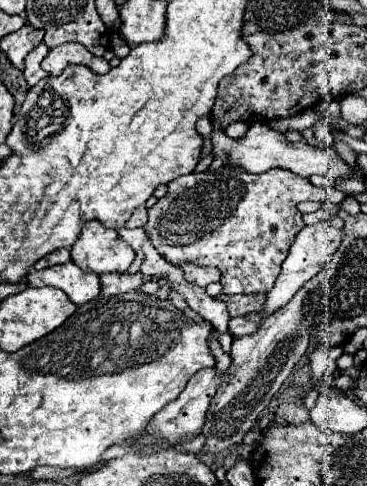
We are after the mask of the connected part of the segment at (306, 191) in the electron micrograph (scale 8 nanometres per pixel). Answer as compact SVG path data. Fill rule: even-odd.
M220 167L218 171L204 171L204 173L190 173L190 175L182 175L174 181L168 183L168 193L158 199L158 203L154 207L148 209L148 221L144 225L144 231L150 239L150 243L156 247L156 251L166 259L170 261L172 265L180 265L180 263L190 263L190 265L200 265L200 267L216 267L220 269L222 273L222 293L228 293L228 295L234 295L234 293L266 293L272 289L276 277L280 275L280 265L282 261L286 259L288 255L288 249L294 241L294 237L298 235L300 229L304 229L304 221L302 221L302 213L296 209L298 203L302 201L324 201L328 199L330 201L330 189L322 189L322 187L316 187L312 185L308 179L304 177L298 177L294 175L292 171L284 171L284 169L272 169L272 171L266 171L262 175L248 175L244 171L236 171L236 167Z

